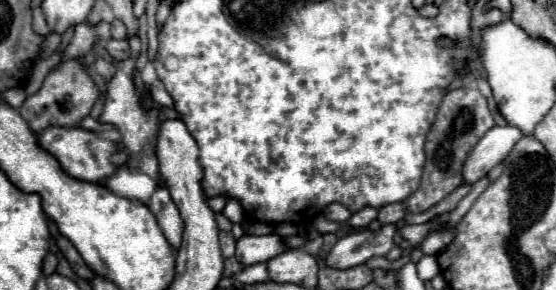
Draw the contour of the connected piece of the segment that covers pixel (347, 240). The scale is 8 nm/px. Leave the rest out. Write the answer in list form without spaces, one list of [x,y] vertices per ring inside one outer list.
[[[386,224],[380,230],[362,230],[340,238],[330,254],[326,256],[326,264],[332,268],[352,268],[364,264],[372,256],[386,256],[394,246],[396,224]]]

